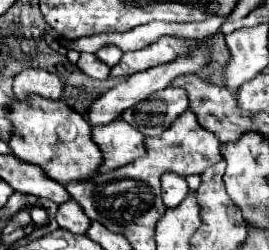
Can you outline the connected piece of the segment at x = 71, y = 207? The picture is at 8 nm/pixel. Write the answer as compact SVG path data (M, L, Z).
M68 200L68 202L60 204L56 220L58 220L60 228L70 230L74 234L84 234L88 230L88 224L90 224L88 216L82 212L82 208L74 200Z

